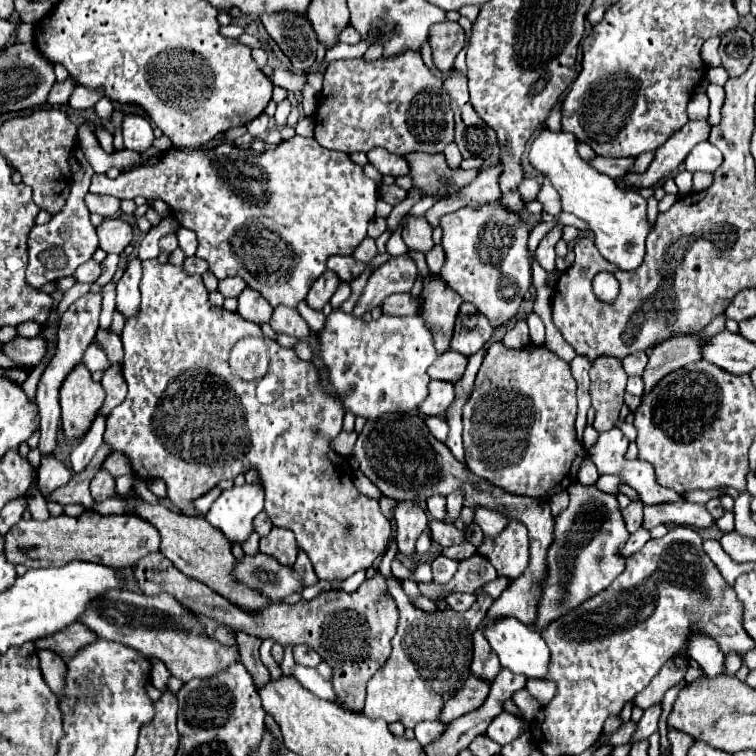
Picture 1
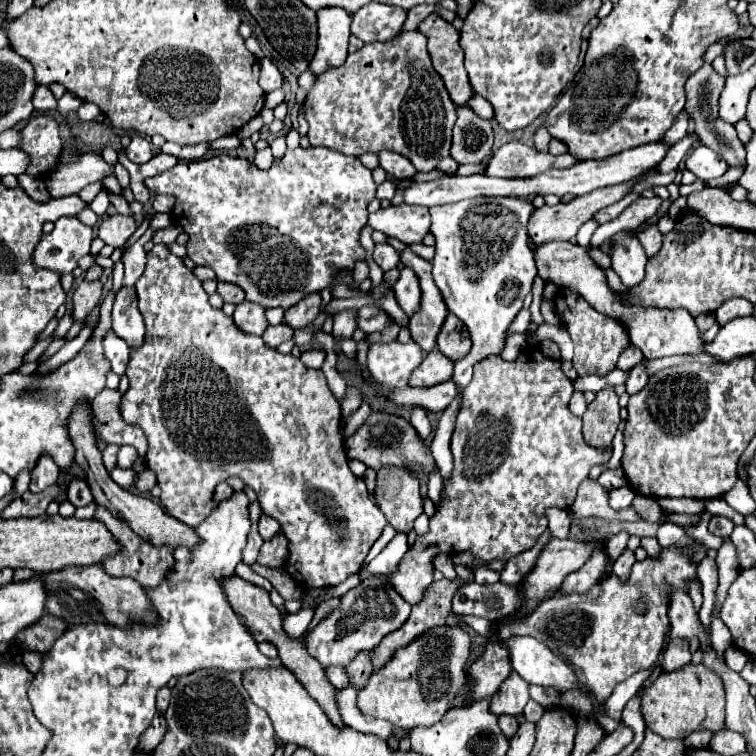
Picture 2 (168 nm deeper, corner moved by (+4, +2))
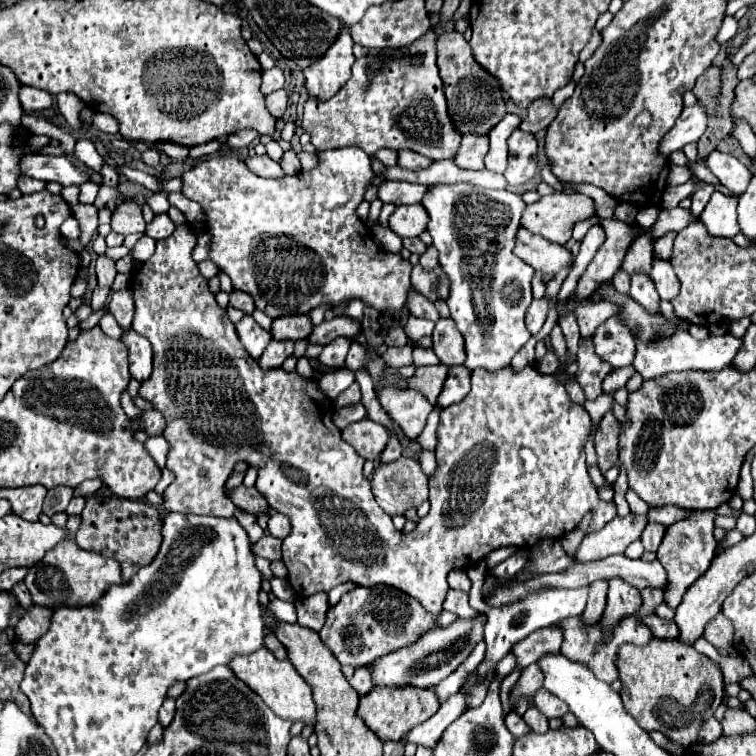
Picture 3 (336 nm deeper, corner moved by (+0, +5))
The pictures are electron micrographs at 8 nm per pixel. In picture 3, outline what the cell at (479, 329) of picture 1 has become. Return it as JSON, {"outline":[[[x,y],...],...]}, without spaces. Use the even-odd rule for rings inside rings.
{"outline":[[[440,319],[436,323],[436,329],[432,333],[432,349],[438,355],[438,359],[446,365],[462,365],[466,359],[464,353],[464,337],[452,323],[452,319]]]}

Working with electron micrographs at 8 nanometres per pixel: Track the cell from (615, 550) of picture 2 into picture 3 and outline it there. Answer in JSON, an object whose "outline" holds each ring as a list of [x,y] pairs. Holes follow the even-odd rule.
{"outline":[[[608,579],[594,581],[588,589],[588,603],[584,609],[584,623],[592,625],[600,619],[606,607],[606,593],[608,593]]]}

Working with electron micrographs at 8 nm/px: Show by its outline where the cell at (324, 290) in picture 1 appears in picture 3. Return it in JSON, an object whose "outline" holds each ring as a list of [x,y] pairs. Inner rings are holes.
{"outline":[[[284,315],[276,317],[272,323],[272,335],[274,337],[284,337],[284,339],[302,339],[312,333],[312,321],[308,315]]]}

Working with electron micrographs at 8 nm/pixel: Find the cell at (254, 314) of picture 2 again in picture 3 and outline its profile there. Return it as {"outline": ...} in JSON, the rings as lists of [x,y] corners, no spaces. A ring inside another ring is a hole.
{"outline":[[[244,315],[240,319],[240,323],[236,323],[236,333],[242,341],[242,345],[246,347],[246,351],[252,355],[252,357],[260,357],[260,353],[266,349],[268,341],[272,339],[272,333],[262,329],[252,315]]]}

